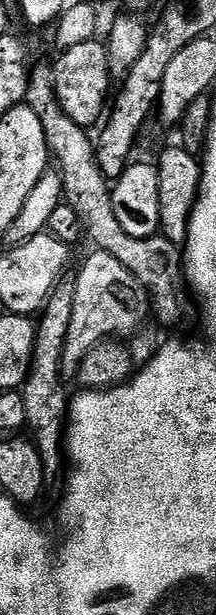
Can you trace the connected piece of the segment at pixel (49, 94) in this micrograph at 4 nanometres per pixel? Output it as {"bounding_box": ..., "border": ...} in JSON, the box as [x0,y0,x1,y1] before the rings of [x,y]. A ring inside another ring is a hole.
{"bounding_box":[25,64,193,329],"border":[[[50,64],[30,66],[27,75],[27,96],[25,103],[41,119],[41,131],[45,131],[47,152],[53,158],[57,168],[57,176],[63,184],[63,201],[73,211],[77,211],[79,221],[83,225],[86,240],[91,240],[96,250],[113,255],[137,283],[147,292],[153,317],[156,317],[165,328],[171,329],[179,325],[187,317],[187,308],[192,308],[193,301],[189,296],[189,286],[183,272],[183,253],[180,246],[175,245],[163,236],[142,241],[128,235],[121,223],[117,223],[117,215],[113,215],[111,202],[112,186],[104,177],[97,163],[95,141],[84,126],[73,123],[65,111],[61,111],[61,103],[57,99],[55,86],[55,70]]]}

